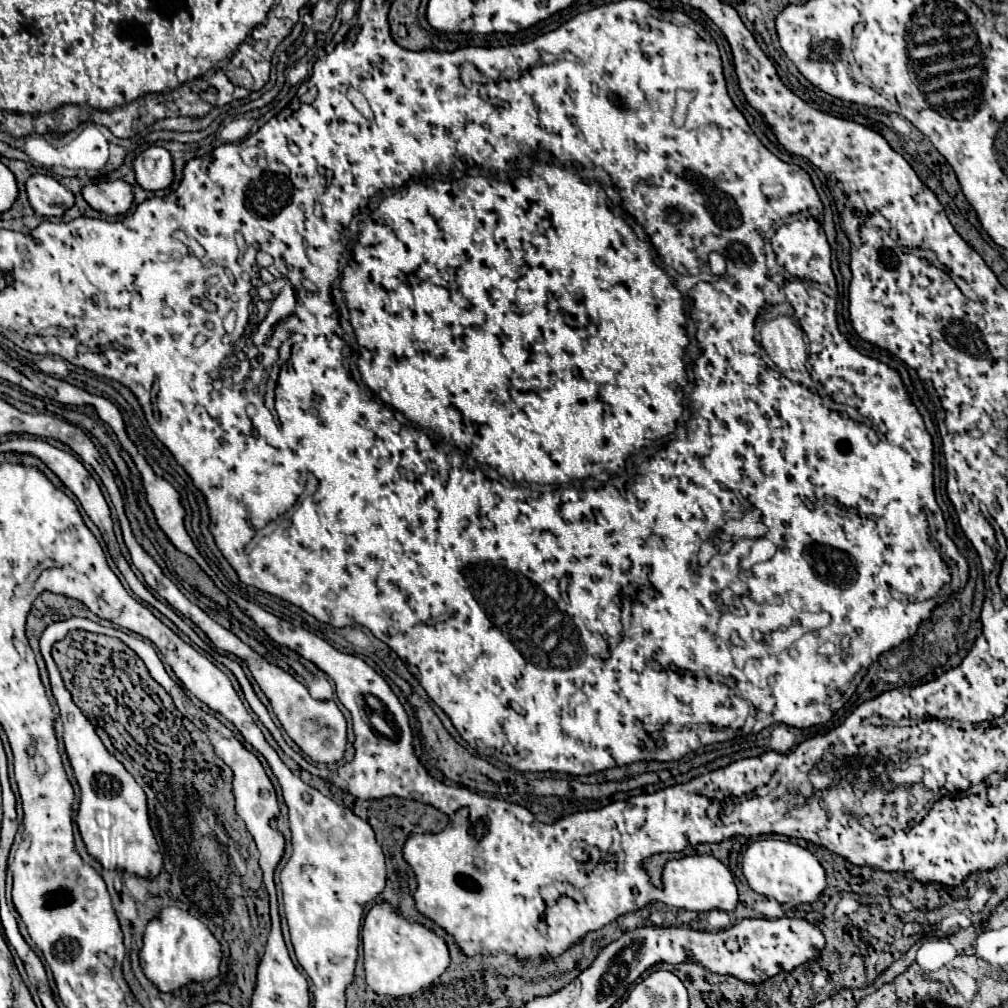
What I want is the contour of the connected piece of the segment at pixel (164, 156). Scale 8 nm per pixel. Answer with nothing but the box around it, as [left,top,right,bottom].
[134,146,174,190]

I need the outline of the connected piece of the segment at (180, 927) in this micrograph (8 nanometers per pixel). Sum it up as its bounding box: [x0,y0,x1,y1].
[140,906,222,992]

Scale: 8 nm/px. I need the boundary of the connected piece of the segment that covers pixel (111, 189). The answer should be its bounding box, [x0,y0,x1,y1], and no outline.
[82,180,132,216]

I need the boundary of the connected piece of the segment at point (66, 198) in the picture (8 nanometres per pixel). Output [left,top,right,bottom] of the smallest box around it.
[26,174,74,216]

